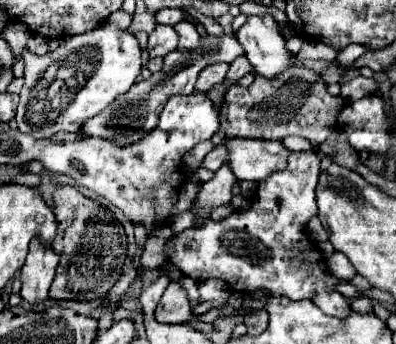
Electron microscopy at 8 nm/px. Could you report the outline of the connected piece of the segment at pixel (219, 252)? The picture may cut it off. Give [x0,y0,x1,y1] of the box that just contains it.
[164,152,352,320]

